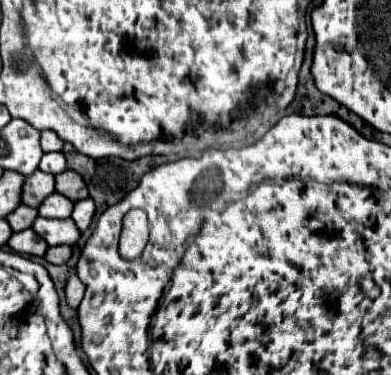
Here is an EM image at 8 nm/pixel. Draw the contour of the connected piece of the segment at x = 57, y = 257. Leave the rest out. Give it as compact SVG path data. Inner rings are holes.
M52 246L46 250L46 260L52 264L66 264L72 256L72 248L70 246Z

